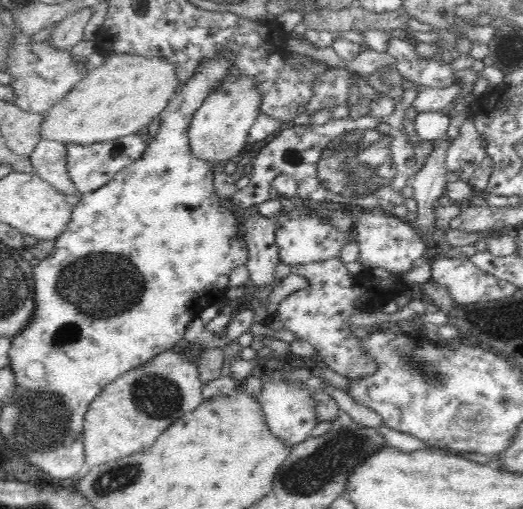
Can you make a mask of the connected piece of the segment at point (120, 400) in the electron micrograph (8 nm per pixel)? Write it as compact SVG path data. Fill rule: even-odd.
M173 349L165 350L157 354L147 364L129 370L121 374L114 382L111 382L90 403L83 422L83 441L86 444L86 464L84 470L88 472L94 466L100 466L104 462L112 462L118 458L126 458L142 448L152 446L152 442L178 418L184 414L196 410L203 402L202 383L198 379L198 362L195 362L195 354L189 356L185 352L176 352Z

